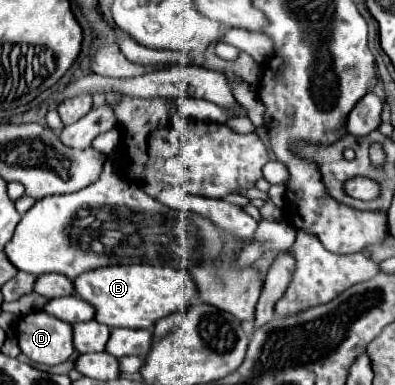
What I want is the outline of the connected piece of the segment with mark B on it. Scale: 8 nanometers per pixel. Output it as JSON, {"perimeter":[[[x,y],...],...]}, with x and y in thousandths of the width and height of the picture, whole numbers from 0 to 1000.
{"perimeter":[[[284,688],[208,709],[187,730],[192,761],[243,797],[243,834],[273,849],[385,855],[410,823],[466,808],[496,766],[496,735],[461,694]]]}

